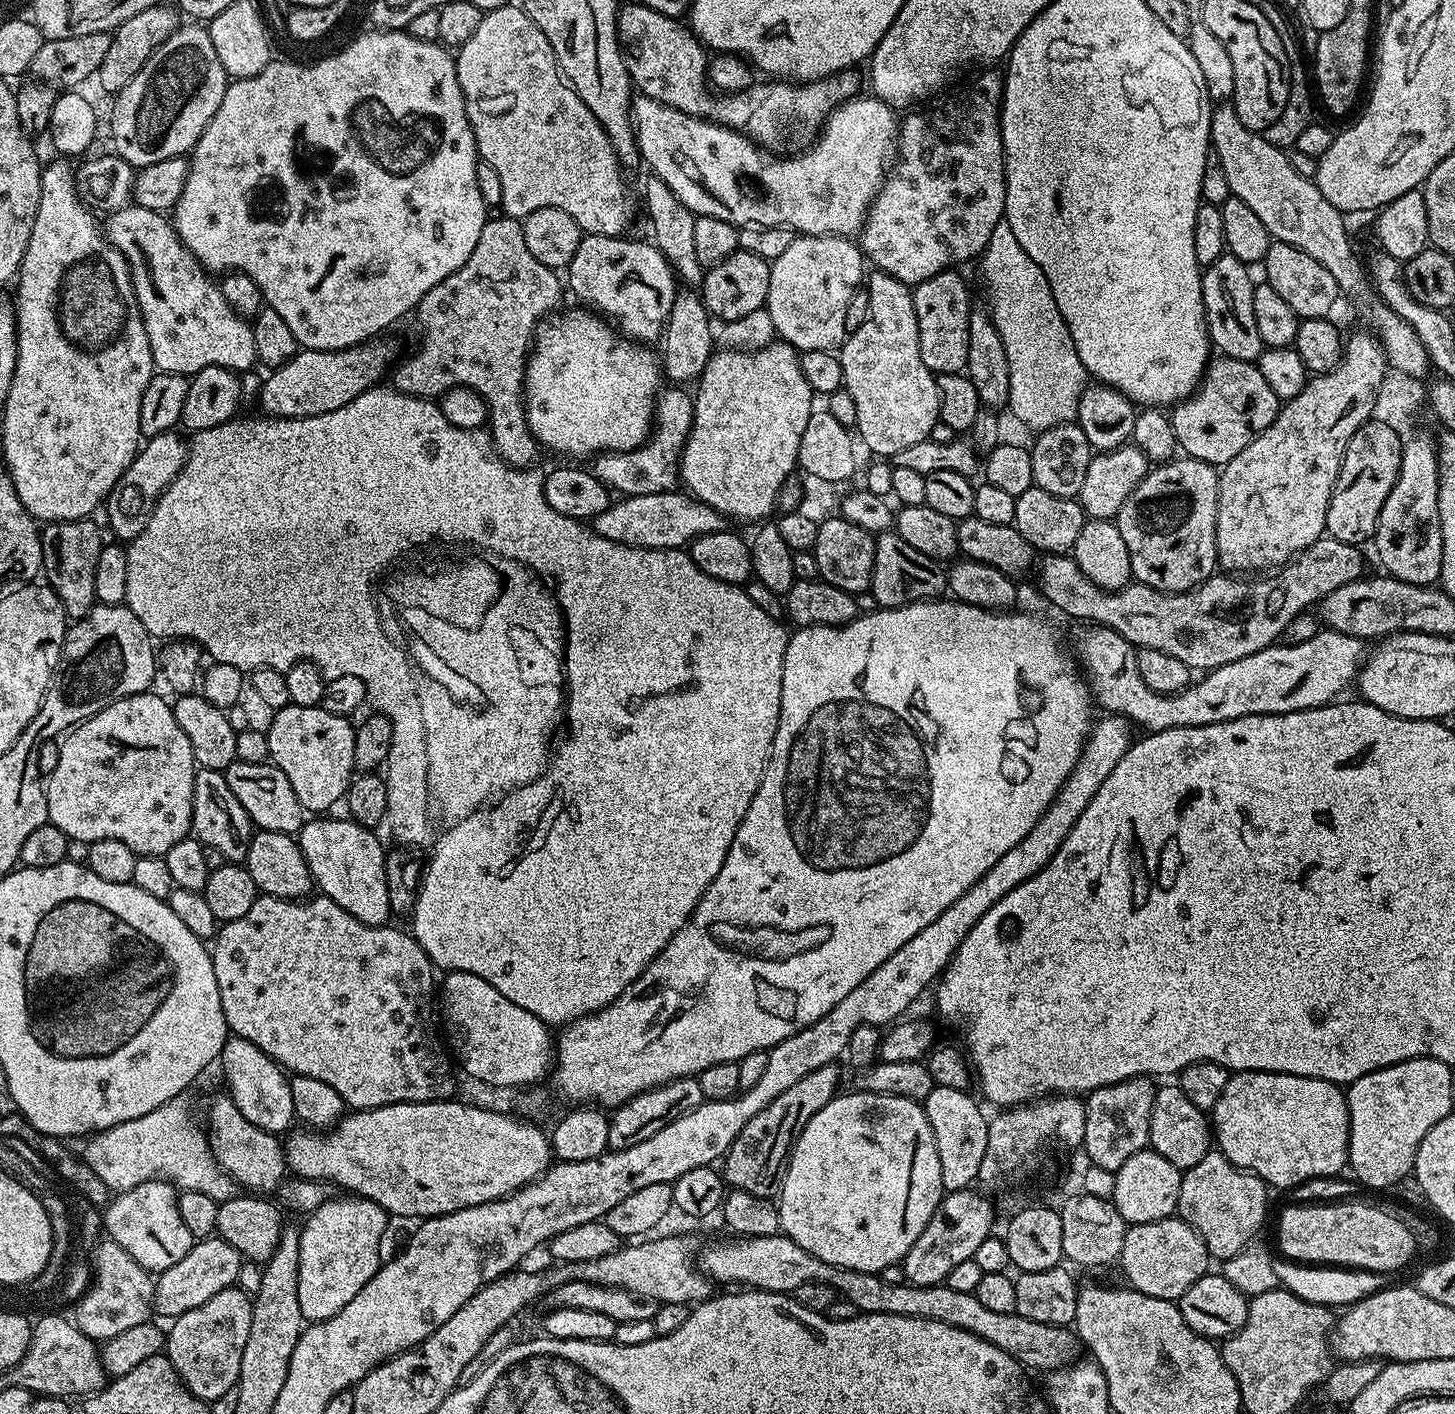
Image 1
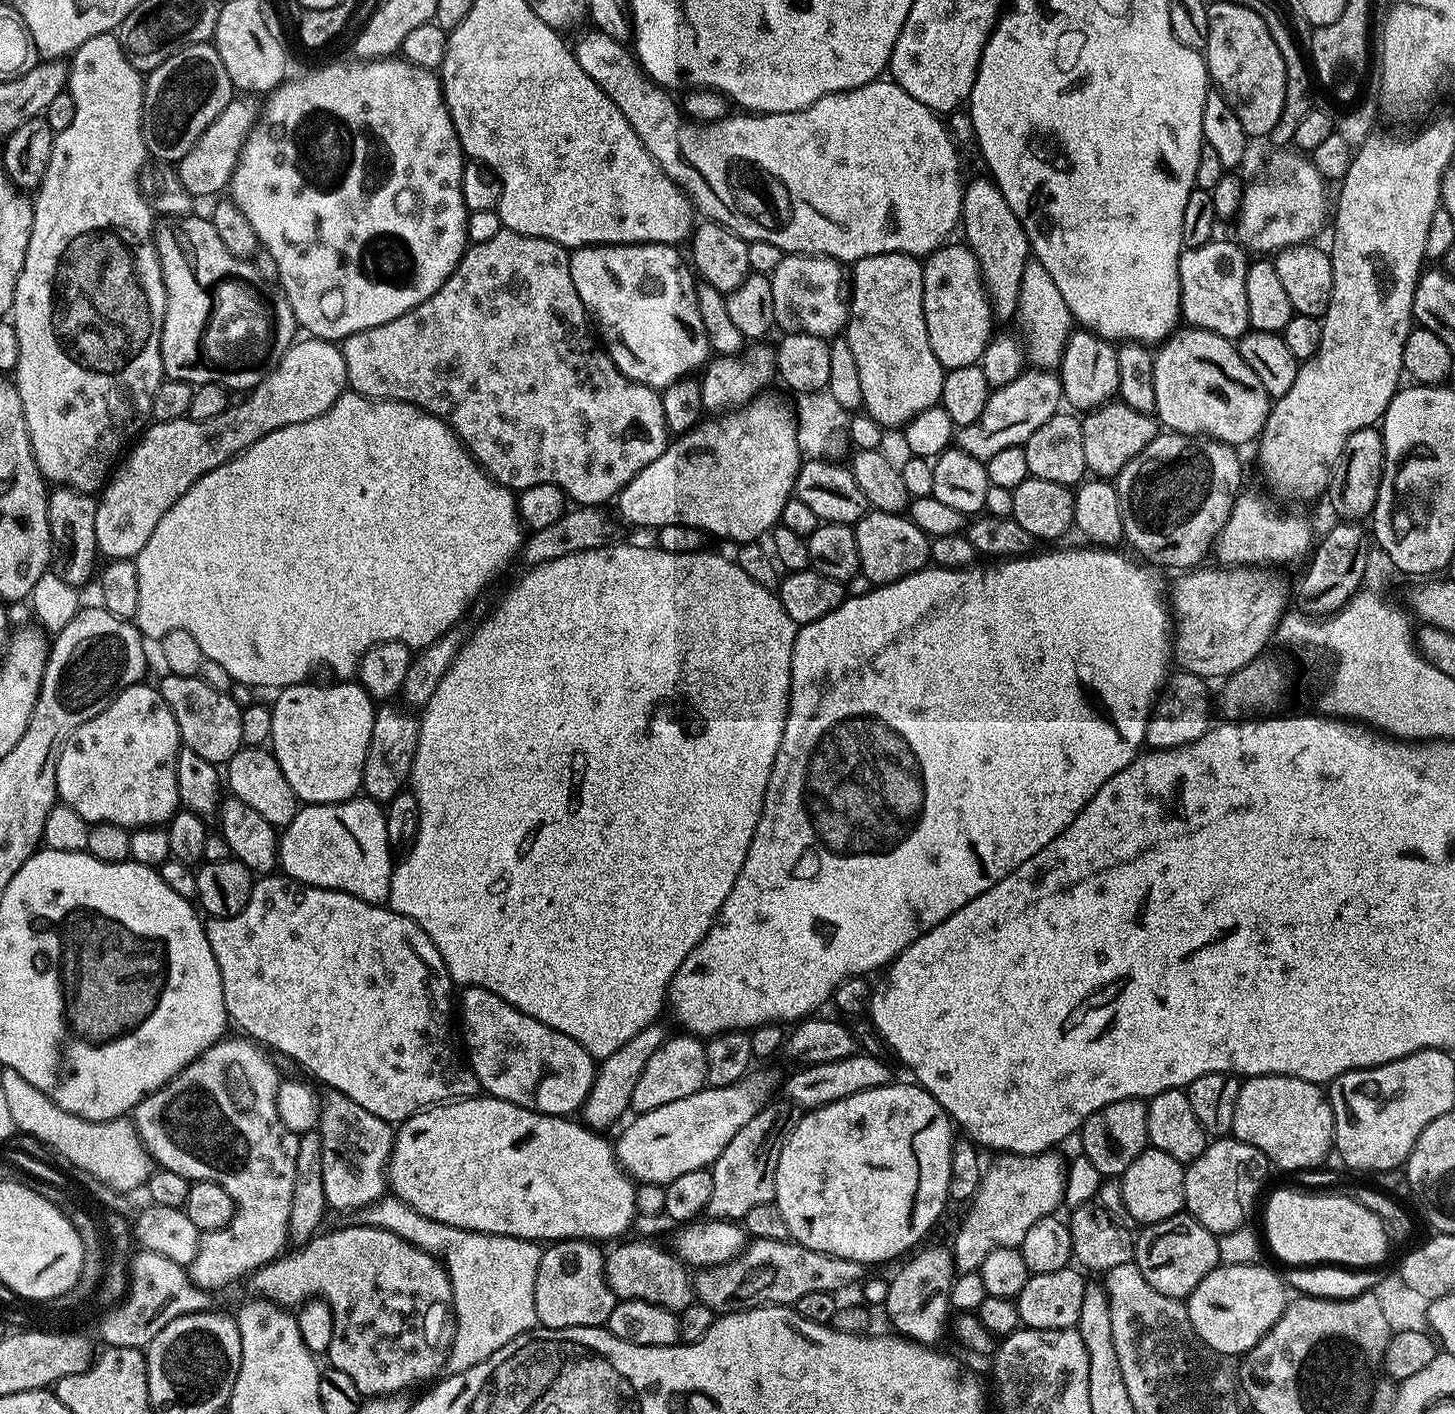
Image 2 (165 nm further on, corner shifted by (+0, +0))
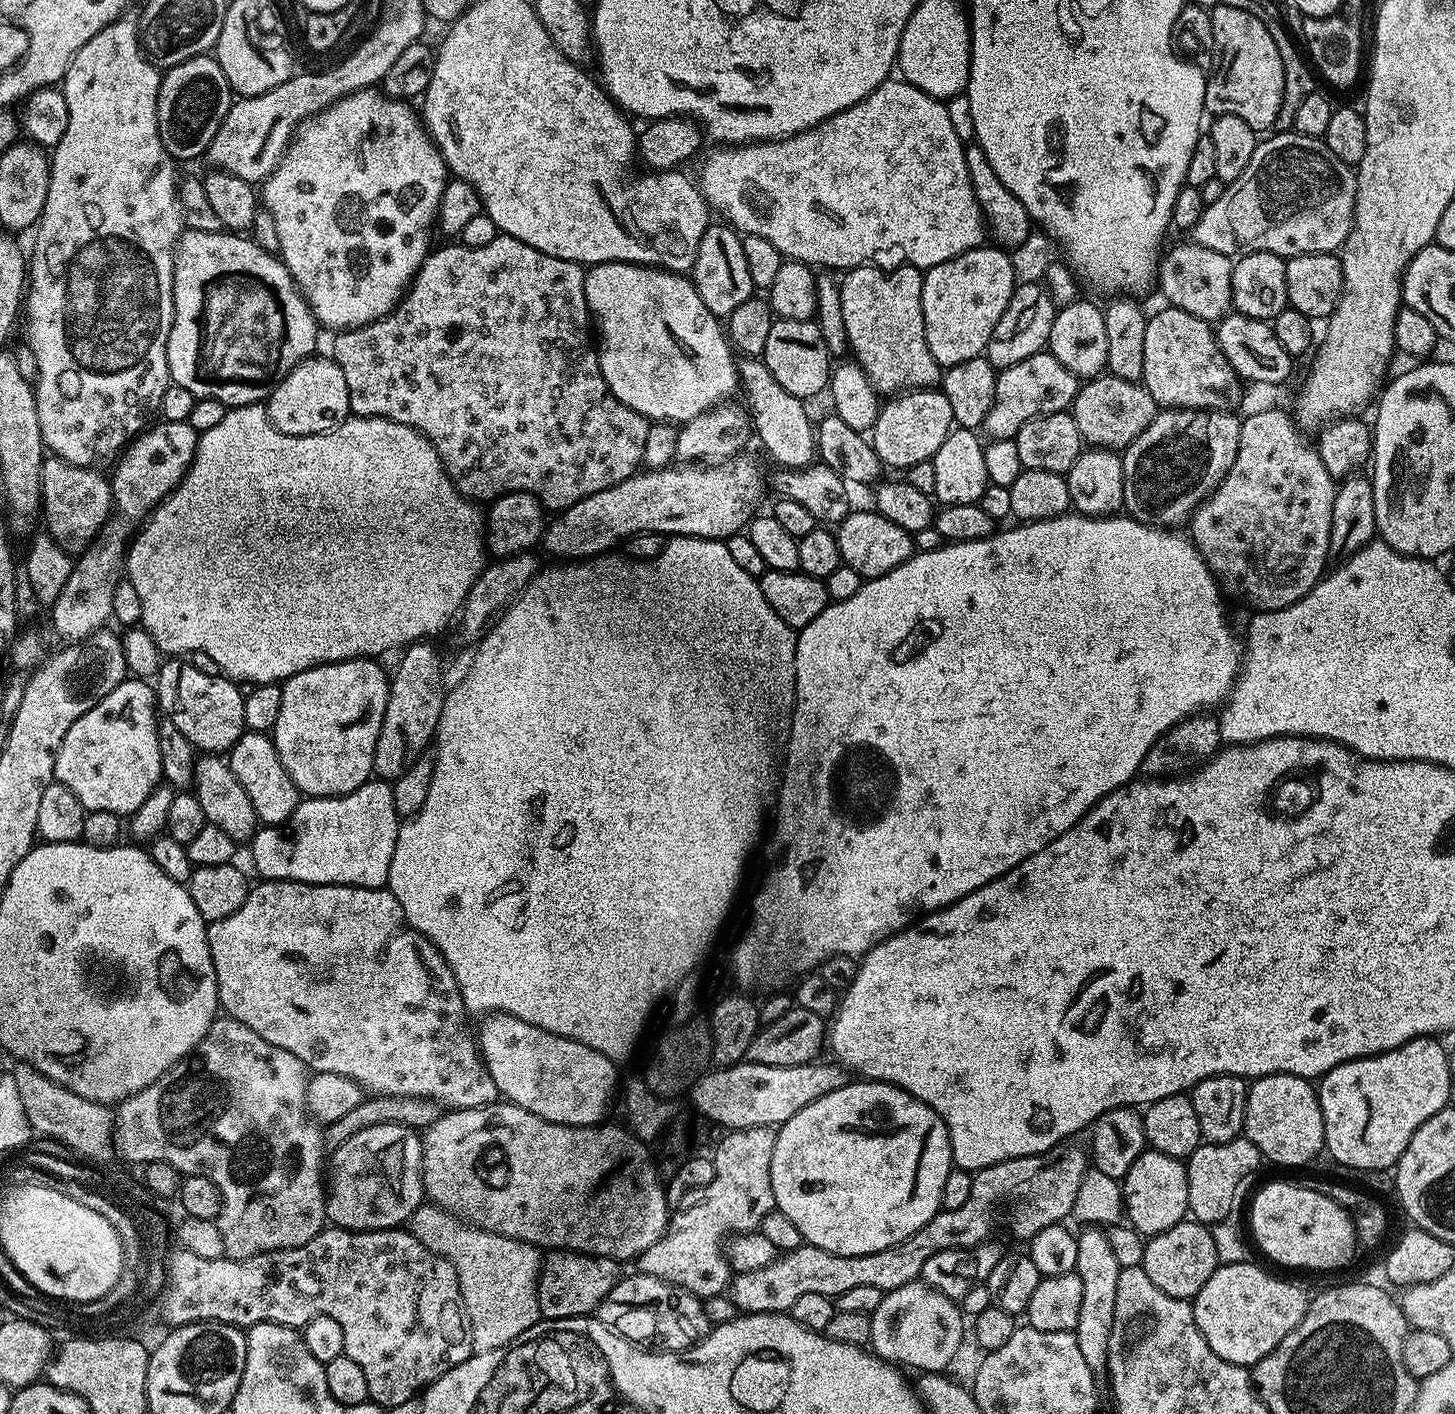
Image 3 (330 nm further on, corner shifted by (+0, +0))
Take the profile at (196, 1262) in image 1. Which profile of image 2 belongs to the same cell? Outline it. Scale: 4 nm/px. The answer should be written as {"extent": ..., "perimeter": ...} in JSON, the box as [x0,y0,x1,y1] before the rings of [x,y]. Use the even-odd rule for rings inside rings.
{"extent":[134,1038,300,1293],"perimeter":[[[225,1038],[220,1043],[215,1044],[213,1048],[207,1048],[201,1056],[193,1063],[188,1064],[178,1073],[168,1084],[163,1084],[157,1092],[153,1092],[151,1096],[145,1098],[134,1109],[134,1123],[142,1133],[142,1139],[148,1145],[149,1152],[152,1153],[155,1163],[159,1165],[163,1171],[173,1172],[174,1174],[182,1174],[189,1180],[195,1182],[198,1180],[209,1180],[215,1184],[220,1184],[226,1190],[226,1194],[230,1194],[230,1198],[236,1203],[236,1214],[232,1217],[231,1224],[227,1224],[225,1228],[221,1228],[219,1232],[205,1232],[201,1235],[200,1245],[196,1251],[196,1256],[192,1259],[190,1265],[190,1277],[193,1284],[197,1288],[203,1289],[205,1292],[215,1293],[215,1288],[228,1288],[231,1284],[239,1282],[243,1276],[251,1277],[260,1271],[265,1264],[271,1264],[284,1251],[284,1244],[288,1237],[288,1218],[290,1216],[290,1202],[294,1196],[294,1178],[296,1177],[296,1167],[298,1166],[298,1146],[300,1145],[300,1136],[291,1132],[285,1124],[278,1118],[276,1110],[276,1091],[282,1083],[282,1076],[272,1069],[272,1064],[263,1056],[265,1053],[261,1051],[255,1043],[249,1042],[247,1039],[231,1040]]]}

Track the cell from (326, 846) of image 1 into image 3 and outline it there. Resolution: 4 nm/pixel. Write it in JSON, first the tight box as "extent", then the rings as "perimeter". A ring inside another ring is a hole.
{"extent":[250,778,402,888],"perimeter":[[[370,778],[358,786],[358,790],[345,796],[301,799],[287,822],[261,827],[250,841],[252,864],[261,881],[297,880],[303,884],[352,884],[356,888],[382,888],[388,883],[390,858],[394,858],[401,823],[402,817],[394,806],[392,784]]]}

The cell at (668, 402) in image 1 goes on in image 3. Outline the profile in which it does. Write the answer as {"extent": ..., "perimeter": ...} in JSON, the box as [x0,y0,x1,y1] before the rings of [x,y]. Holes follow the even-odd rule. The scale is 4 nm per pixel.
{"extent":[330,234,650,510],"perimeter":[[[496,234],[493,240],[477,248],[456,243],[460,242],[449,243],[452,244],[449,248],[429,251],[425,255],[424,263],[417,269],[406,295],[391,312],[368,324],[345,328],[333,335],[336,337],[332,340],[330,356],[342,374],[346,374],[351,411],[357,416],[385,416],[388,420],[417,428],[438,450],[452,485],[460,491],[461,496],[472,502],[491,502],[505,492],[529,492],[545,509],[563,510],[584,496],[598,494],[598,490],[606,490],[636,475],[644,459],[650,421],[648,417],[630,410],[630,406],[616,400],[611,394],[604,394],[601,400],[596,400],[596,388],[603,389],[605,382],[600,373],[594,336],[588,333],[590,313],[584,293],[585,269],[562,258],[550,258],[550,254],[542,254],[542,250],[526,246],[526,242],[518,242],[518,238],[513,236]]]}

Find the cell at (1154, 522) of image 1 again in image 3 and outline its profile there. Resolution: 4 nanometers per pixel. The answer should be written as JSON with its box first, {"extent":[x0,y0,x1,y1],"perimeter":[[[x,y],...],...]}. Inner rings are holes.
{"extent":[1123,408,1241,526],"perimeter":[[[1164,408],[1157,411],[1150,426],[1146,426],[1146,430],[1142,430],[1142,434],[1138,434],[1138,438],[1134,438],[1134,442],[1123,449],[1123,511],[1133,520],[1141,520],[1153,526],[1176,526],[1179,520],[1187,521],[1196,511],[1196,505],[1220,484],[1230,466],[1234,466],[1241,435],[1241,417],[1231,416],[1228,410]]]}

